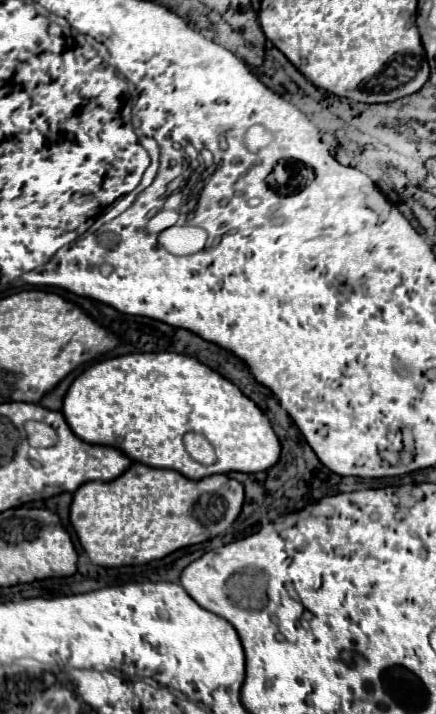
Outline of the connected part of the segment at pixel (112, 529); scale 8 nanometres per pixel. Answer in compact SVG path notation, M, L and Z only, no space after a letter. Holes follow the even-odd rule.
M131 463L129 469L111 483L89 481L81 485L73 495L71 523L85 553L95 565L145 565L181 547L221 535L237 519L243 497L243 485L227 475L191 481L171 469ZM163 473L167 473L167 477L163 477Z

